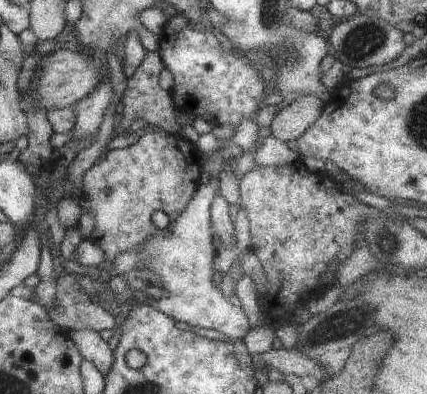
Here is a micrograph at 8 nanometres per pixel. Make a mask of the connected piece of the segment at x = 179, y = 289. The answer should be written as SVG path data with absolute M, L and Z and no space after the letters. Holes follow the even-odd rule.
M211 176L206 184L198 184L194 196L184 212L175 220L173 229L166 237L151 237L138 251L121 252L114 260L115 274L132 269L149 269L160 276L168 291L156 302L158 310L175 322L186 322L190 326L213 328L226 334L230 340L243 339L249 332L248 319L243 309L230 303L212 280L213 260L217 256L210 232L210 205L219 194L219 181ZM197 314L204 314L198 316Z

